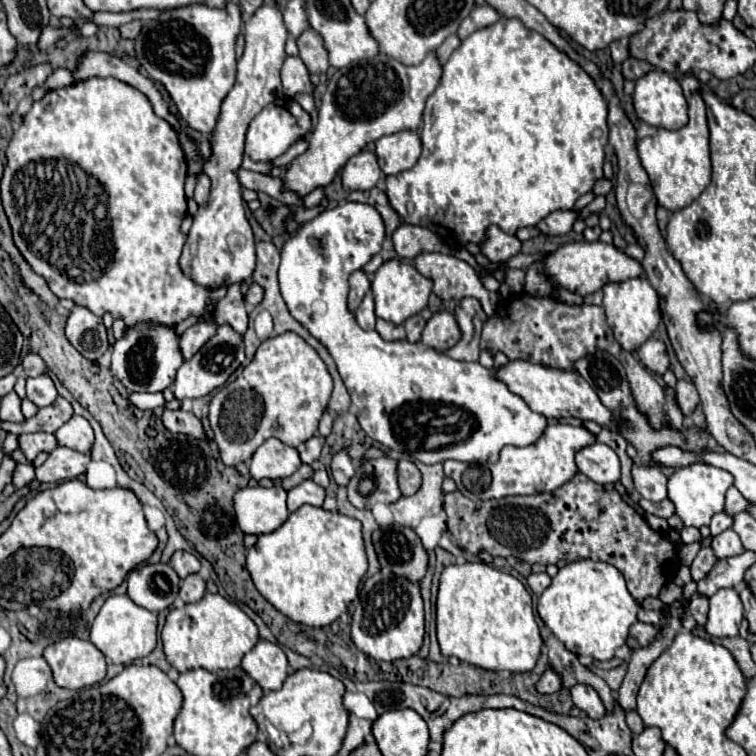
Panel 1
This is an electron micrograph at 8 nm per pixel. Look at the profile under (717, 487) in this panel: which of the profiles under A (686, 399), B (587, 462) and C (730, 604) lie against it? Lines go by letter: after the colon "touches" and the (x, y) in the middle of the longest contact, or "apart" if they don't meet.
A: apart
B: apart
C: apart

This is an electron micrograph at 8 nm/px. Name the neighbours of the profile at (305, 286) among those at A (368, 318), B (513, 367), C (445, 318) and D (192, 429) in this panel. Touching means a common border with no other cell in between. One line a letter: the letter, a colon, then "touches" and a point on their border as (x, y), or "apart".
A: touches (359, 324)
B: touches (517, 395)
C: touches (430, 347)
D: apart

